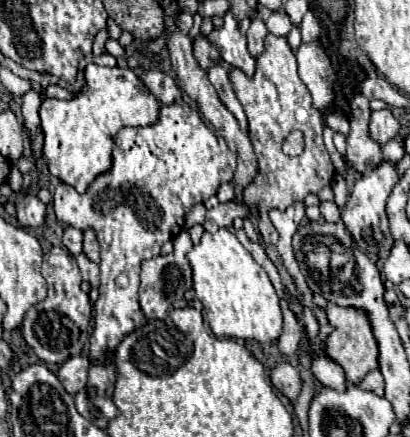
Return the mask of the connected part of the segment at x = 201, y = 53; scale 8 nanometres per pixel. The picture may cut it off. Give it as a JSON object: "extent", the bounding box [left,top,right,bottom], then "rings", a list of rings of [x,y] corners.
{"extent":[193,33,219,69],"rings":[[[201,33],[193,41],[193,49],[195,49],[195,57],[197,57],[197,61],[199,61],[199,65],[203,69],[207,69],[207,67],[211,67],[211,63],[219,61],[217,47],[205,35],[201,35]]]}

